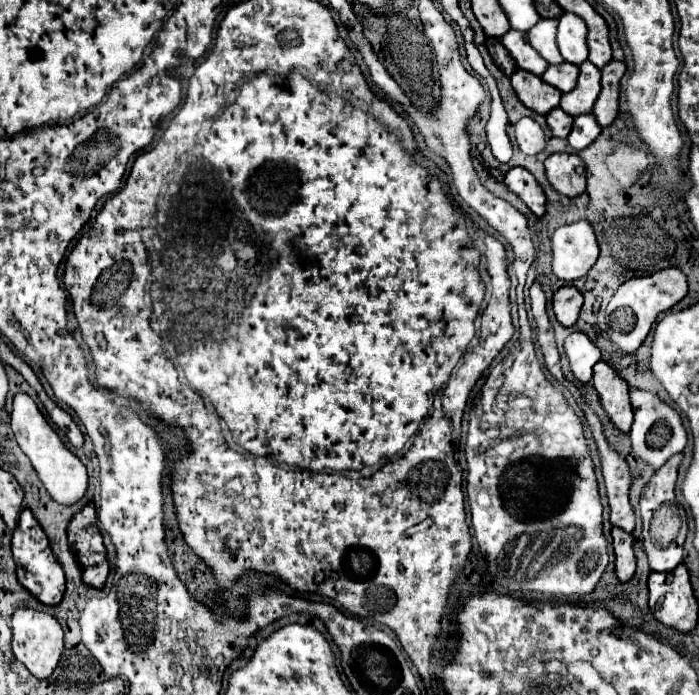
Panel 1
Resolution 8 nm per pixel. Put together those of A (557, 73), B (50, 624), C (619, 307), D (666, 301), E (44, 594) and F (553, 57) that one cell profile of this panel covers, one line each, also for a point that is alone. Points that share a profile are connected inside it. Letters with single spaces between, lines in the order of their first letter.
A
B
C D
E
F

